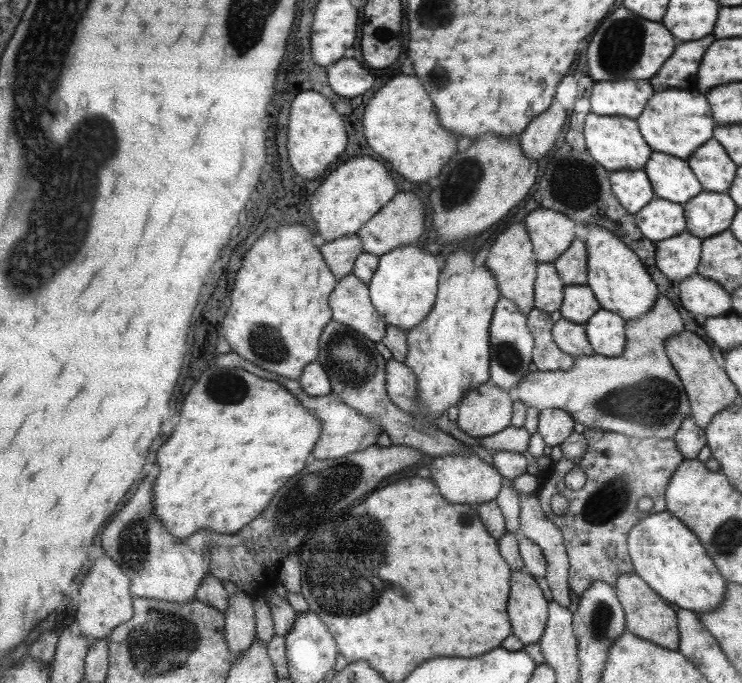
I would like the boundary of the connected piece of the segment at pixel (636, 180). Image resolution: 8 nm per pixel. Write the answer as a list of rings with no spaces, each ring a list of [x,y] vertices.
[[[646,170],[610,172],[610,182],[617,200],[633,215],[639,213],[656,197]]]

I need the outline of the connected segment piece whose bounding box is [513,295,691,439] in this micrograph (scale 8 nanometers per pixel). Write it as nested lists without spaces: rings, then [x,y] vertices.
[[[660,295],[648,315],[634,321],[626,321],[626,348],[621,355],[607,357],[594,353],[592,356],[575,357],[575,365],[567,371],[530,371],[513,390],[513,397],[524,406],[539,411],[556,408],[568,411],[568,414],[585,428],[616,432],[630,437],[673,438],[683,422],[691,416],[691,403],[678,371],[667,354],[665,344],[669,338],[683,330],[684,320],[680,318],[675,304],[670,298]]]

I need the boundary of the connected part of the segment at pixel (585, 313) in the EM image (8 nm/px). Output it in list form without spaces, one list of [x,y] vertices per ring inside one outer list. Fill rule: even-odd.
[[[572,285],[563,289],[563,306],[557,316],[584,325],[601,309],[599,300],[590,287]]]

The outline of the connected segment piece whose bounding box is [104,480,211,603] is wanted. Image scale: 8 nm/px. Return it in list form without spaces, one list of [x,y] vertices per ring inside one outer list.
[[[152,480],[142,482],[124,510],[120,510],[120,514],[116,514],[116,518],[108,524],[108,530],[104,530],[104,552],[112,554],[112,558],[131,577],[131,590],[136,596],[185,603],[195,598],[200,581],[210,573],[209,531],[198,530],[183,539],[168,532],[154,512],[152,486]]]

